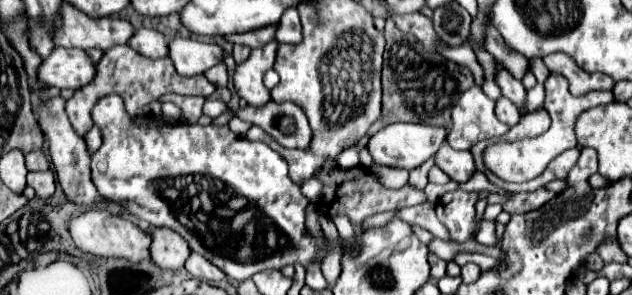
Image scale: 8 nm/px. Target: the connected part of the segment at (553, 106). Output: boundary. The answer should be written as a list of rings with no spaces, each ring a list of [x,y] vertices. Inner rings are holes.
[[[552,73],[548,77],[548,81],[544,83],[546,87],[546,109],[548,115],[552,119],[552,125],[546,133],[542,133],[540,137],[534,139],[520,139],[520,141],[502,141],[502,143],[494,143],[488,145],[484,149],[484,165],[488,171],[492,171],[496,177],[500,177],[502,181],[512,181],[512,183],[522,183],[522,181],[532,181],[536,179],[546,165],[560,155],[562,151],[576,147],[576,135],[574,135],[574,123],[578,119],[580,113],[598,107],[598,105],[608,105],[614,101],[614,95],[610,91],[594,91],[588,93],[586,97],[574,97],[568,91],[568,81],[556,73]]]

